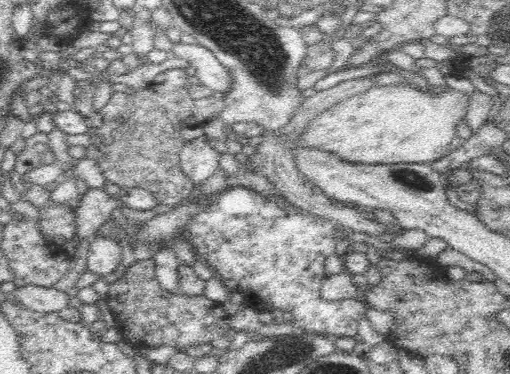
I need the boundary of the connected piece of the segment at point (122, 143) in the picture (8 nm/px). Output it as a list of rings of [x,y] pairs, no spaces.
[[[175,68],[164,72],[162,83],[152,83],[145,88],[137,88],[133,93],[113,91],[108,102],[99,105],[100,116],[104,124],[100,128],[91,128],[88,136],[102,138],[104,144],[100,148],[92,147],[90,157],[96,160],[96,165],[102,170],[105,181],[114,183],[121,188],[142,188],[150,192],[160,205],[175,207],[195,195],[195,185],[182,173],[179,166],[180,150],[184,148],[182,132],[184,128],[198,127],[210,118],[219,116],[224,108],[223,99],[210,95],[201,99],[192,99],[188,94],[185,80],[188,77],[185,69]]]

